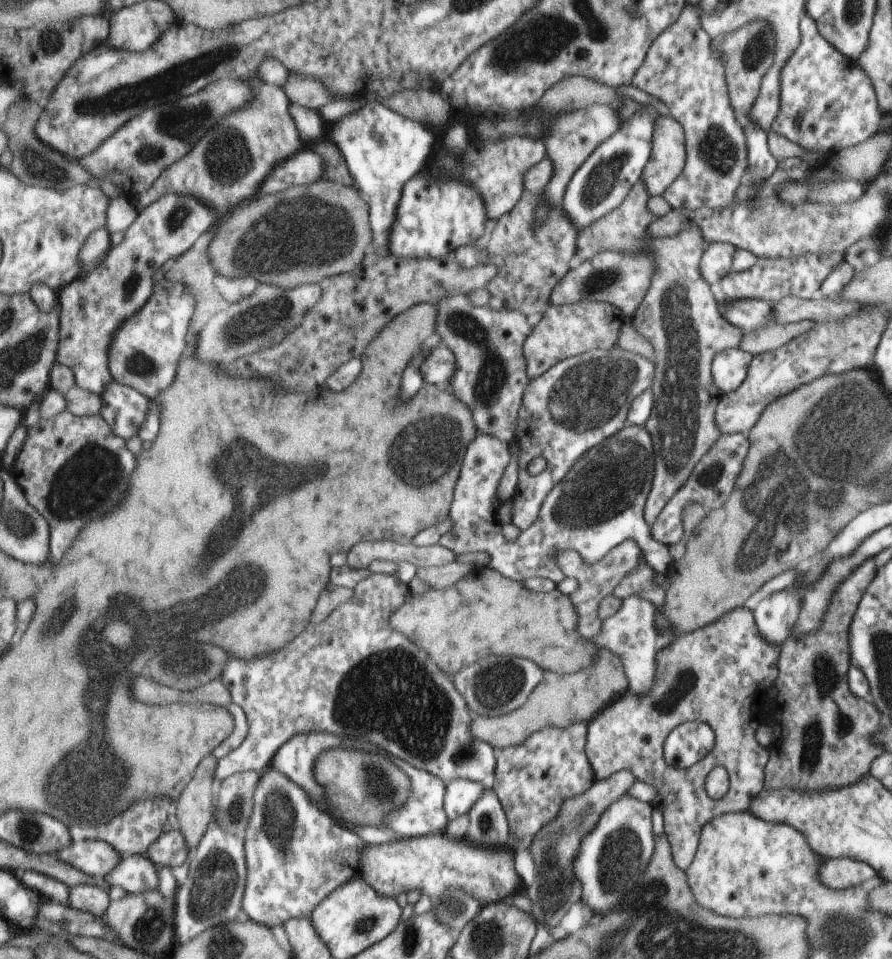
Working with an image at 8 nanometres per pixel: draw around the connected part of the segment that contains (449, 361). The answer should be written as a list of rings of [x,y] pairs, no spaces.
[[[438,341],[433,344],[434,348],[428,350],[424,362],[420,364],[420,374],[427,386],[436,385],[448,390],[456,372],[457,361],[454,352],[444,343]]]

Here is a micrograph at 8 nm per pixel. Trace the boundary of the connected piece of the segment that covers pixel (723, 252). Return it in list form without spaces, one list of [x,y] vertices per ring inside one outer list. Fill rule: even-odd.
[[[714,243],[702,254],[701,275],[709,281],[709,285],[718,284],[732,268],[732,260],[736,247],[730,243]]]

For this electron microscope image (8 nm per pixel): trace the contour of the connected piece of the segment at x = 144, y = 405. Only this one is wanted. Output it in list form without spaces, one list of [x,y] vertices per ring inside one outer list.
[[[115,379],[108,384],[102,400],[102,415],[118,436],[127,441],[139,436],[150,412],[150,399],[145,394]]]

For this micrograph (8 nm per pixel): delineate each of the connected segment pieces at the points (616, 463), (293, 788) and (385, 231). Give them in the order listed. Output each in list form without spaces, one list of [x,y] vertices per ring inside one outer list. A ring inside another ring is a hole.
[[[627,424],[616,434],[609,436],[606,440],[593,446],[584,456],[570,468],[569,475],[561,481],[549,496],[546,496],[542,504],[540,515],[534,523],[523,532],[523,536],[516,541],[508,541],[502,535],[502,524],[499,521],[498,510],[503,502],[496,498],[498,484],[502,480],[502,474],[510,462],[509,444],[504,444],[502,440],[486,434],[477,434],[473,442],[466,451],[466,458],[462,464],[462,472],[454,490],[456,500],[452,502],[448,519],[452,522],[450,532],[446,532],[440,538],[440,545],[452,550],[454,554],[474,554],[476,552],[487,553],[489,560],[486,567],[501,572],[502,576],[513,581],[528,580],[528,578],[548,578],[558,584],[565,580],[565,572],[562,572],[560,566],[556,565],[554,560],[555,552],[564,552],[564,550],[576,551],[584,564],[592,566],[598,563],[599,559],[609,555],[618,544],[625,540],[634,540],[641,548],[642,556],[646,557],[648,566],[654,569],[654,572],[666,575],[668,566],[672,560],[667,545],[654,540],[649,531],[649,525],[644,518],[645,502],[648,498],[652,480],[654,478],[654,444],[652,437],[643,426],[634,426]]]
[[[320,730],[298,734],[280,748],[272,767],[261,777],[256,812],[246,836],[249,878],[244,899],[245,913],[258,922],[285,927],[294,918],[311,917],[340,886],[352,878],[363,878],[360,854],[368,843],[326,810],[328,792],[316,778],[318,758],[340,746],[377,750],[364,740],[347,740]]]
[[[363,102],[358,110],[344,120],[330,124],[328,135],[346,154],[350,176],[356,188],[362,188],[362,198],[370,205],[370,224],[374,230],[374,244],[378,254],[390,255],[390,226],[398,216],[402,188],[424,168],[435,144],[434,131],[423,123],[412,122],[392,112],[379,102]]]

